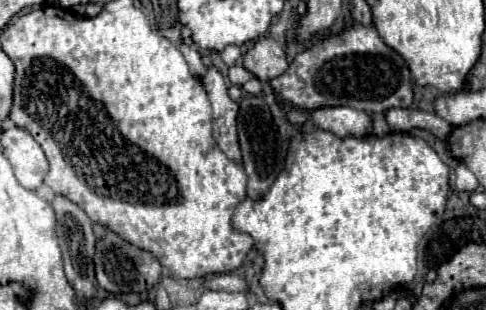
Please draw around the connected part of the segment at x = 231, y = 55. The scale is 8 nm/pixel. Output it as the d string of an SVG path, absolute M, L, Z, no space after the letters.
M227 46L223 52L221 52L221 60L227 64L227 66L233 66L239 62L239 56L241 56L241 48L239 46Z

